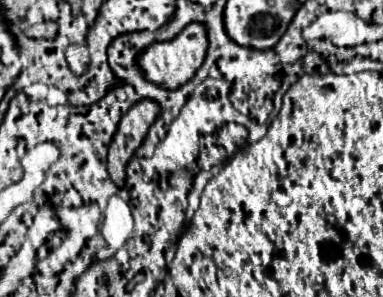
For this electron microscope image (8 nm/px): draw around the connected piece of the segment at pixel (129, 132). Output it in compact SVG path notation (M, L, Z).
M144 99L130 107L130 111L120 119L108 149L108 173L116 187L124 187L126 165L134 151L142 145L142 139L146 137L148 127L156 121L156 115L160 115L160 107Z

